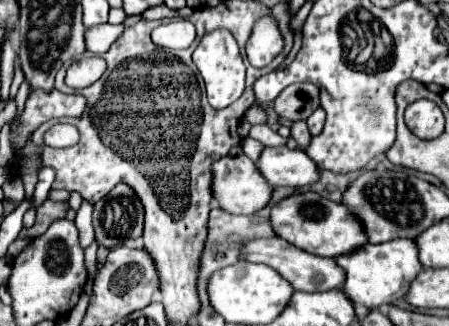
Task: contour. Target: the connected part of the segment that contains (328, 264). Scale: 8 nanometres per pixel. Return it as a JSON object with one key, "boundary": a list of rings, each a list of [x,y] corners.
{"boundary":[[[263,237],[263,239],[251,239],[241,247],[241,259],[249,263],[263,263],[271,269],[275,269],[283,279],[287,279],[293,289],[297,291],[331,291],[331,289],[343,289],[345,273],[337,267],[333,259],[315,257],[307,251],[295,249],[291,243],[287,243],[281,237]]]}

